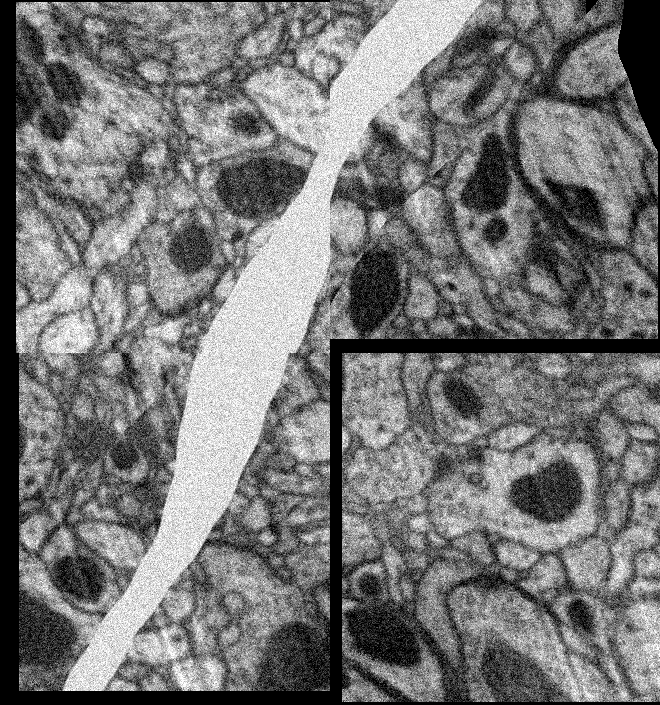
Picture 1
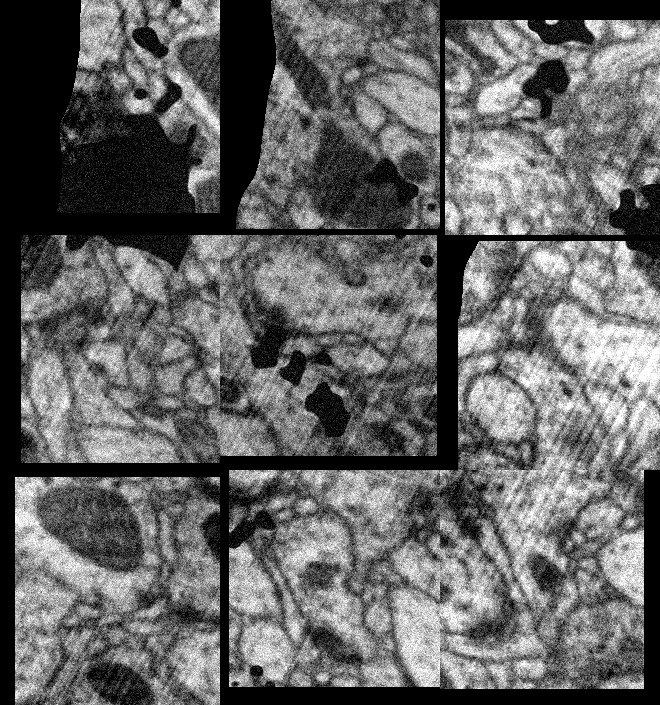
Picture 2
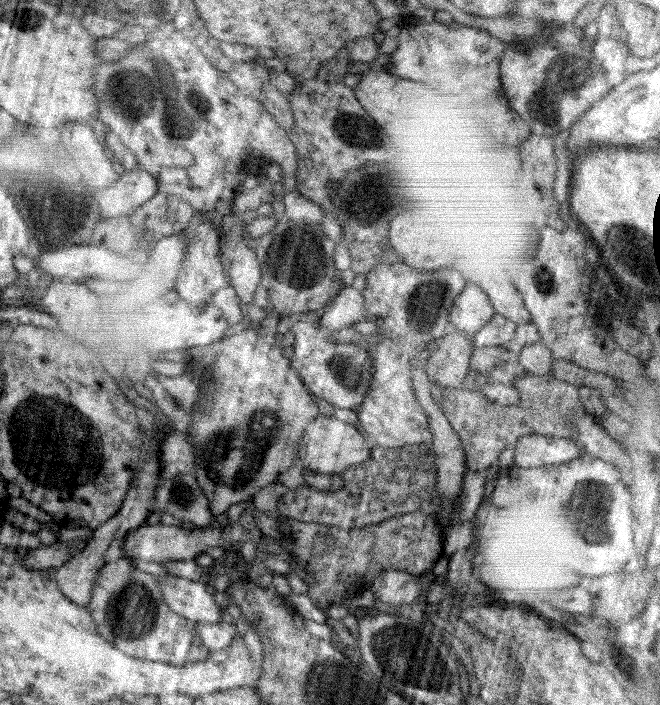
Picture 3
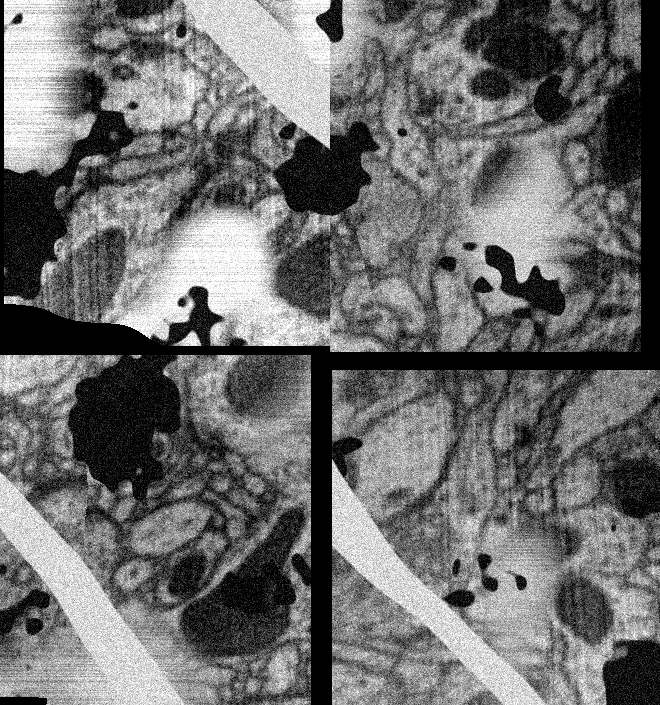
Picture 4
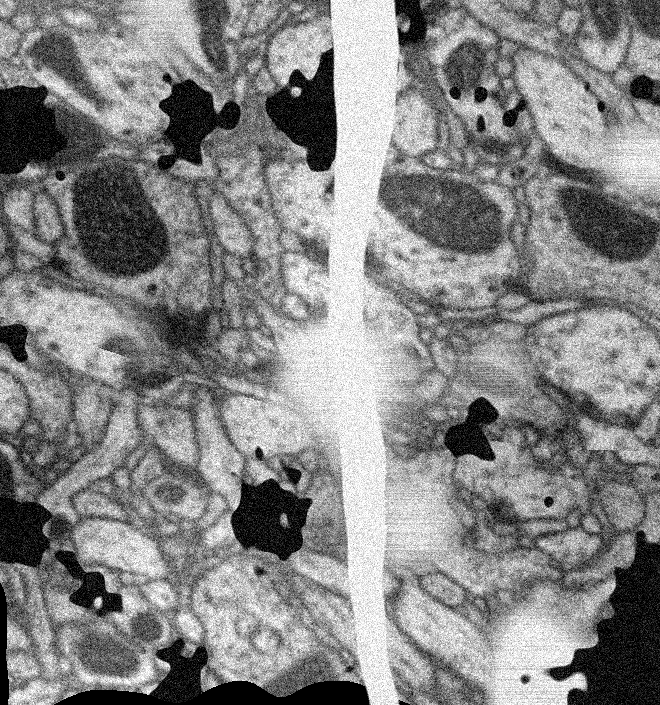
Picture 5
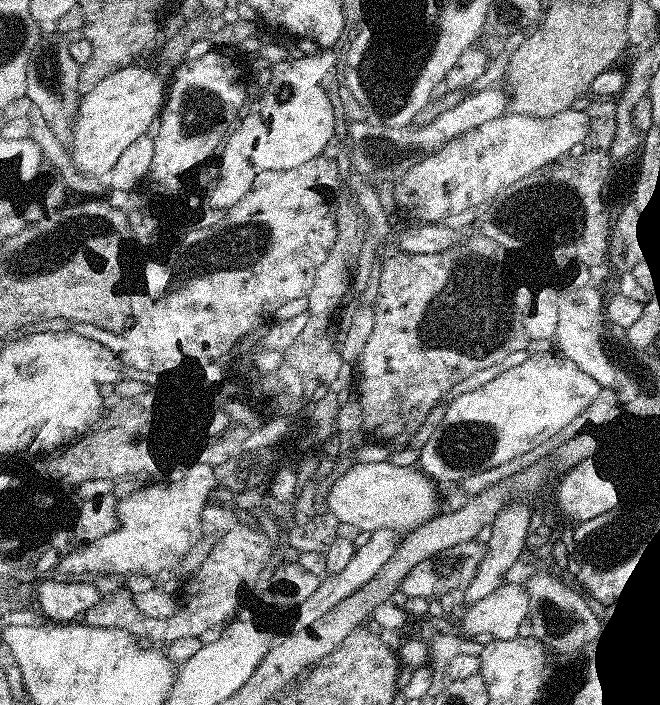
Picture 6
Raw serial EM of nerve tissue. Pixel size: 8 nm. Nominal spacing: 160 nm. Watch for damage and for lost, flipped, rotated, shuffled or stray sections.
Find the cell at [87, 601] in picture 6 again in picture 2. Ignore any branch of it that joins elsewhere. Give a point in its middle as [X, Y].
[356, 361]

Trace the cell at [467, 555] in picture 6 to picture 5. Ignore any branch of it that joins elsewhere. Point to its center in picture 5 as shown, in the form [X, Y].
[170, 495]

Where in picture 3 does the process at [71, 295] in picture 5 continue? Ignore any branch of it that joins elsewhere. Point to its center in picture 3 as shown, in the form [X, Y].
[170, 324]

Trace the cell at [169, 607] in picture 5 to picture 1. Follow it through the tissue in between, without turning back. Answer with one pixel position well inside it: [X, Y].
[179, 604]

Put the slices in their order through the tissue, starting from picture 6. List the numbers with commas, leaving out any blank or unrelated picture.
6, 5, 2, 4, 1, 3

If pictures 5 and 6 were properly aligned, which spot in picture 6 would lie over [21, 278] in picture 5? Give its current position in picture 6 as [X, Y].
[563, 360]

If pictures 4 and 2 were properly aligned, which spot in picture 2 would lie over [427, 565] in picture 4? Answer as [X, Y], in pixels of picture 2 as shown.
[210, 561]

